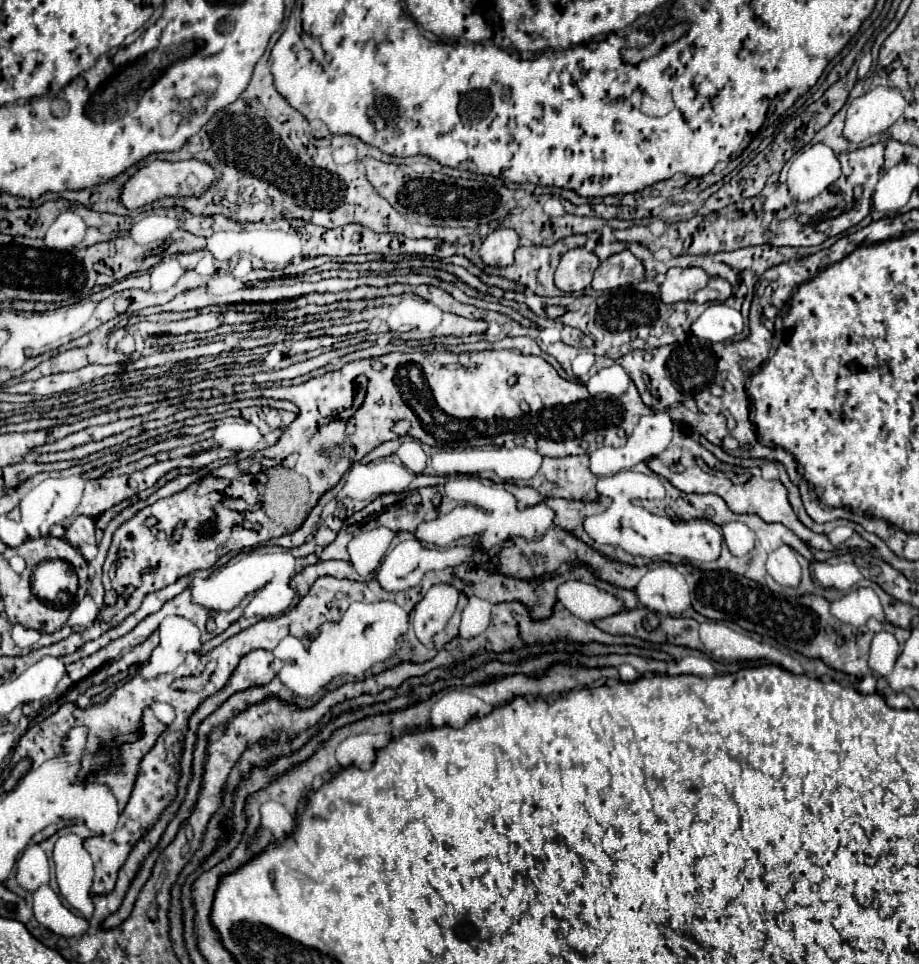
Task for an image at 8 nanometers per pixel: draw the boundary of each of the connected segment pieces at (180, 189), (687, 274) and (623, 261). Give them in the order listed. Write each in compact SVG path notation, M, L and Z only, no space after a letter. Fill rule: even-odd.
M196 159L188 161L178 161L178 163L168 163L168 161L152 161L150 165L142 167L122 189L122 205L126 209L138 209L148 203L154 203L164 197L198 197L208 191L208 187L216 181L216 171L212 165Z
M686 267L686 269L670 269L666 273L664 283L660 285L662 301L664 303L678 303L678 301L692 301L694 293L708 285L708 273L700 267Z
M622 251L600 263L594 271L592 287L600 291L626 287L640 277L644 277L644 265L630 251Z

